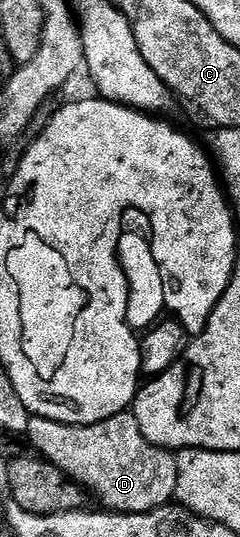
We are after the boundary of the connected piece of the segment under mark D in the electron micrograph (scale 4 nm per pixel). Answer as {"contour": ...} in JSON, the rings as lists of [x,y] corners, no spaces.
{"contour":[[[130,410],[120,415],[109,417],[93,425],[74,427],[61,421],[36,419],[29,421],[29,429],[25,436],[36,447],[42,458],[47,459],[57,469],[61,469],[74,483],[78,483],[84,491],[99,498],[98,506],[109,511],[129,513],[149,513],[158,507],[166,507],[175,498],[178,477],[178,461],[172,452],[163,447],[145,441],[145,433],[141,433],[141,425],[137,425],[134,414]]]}

